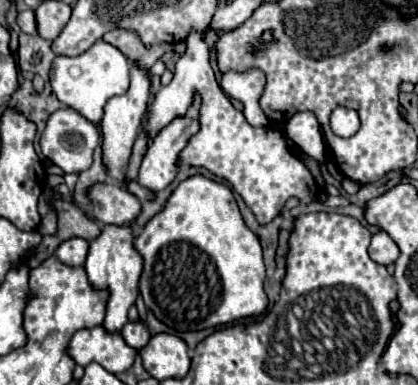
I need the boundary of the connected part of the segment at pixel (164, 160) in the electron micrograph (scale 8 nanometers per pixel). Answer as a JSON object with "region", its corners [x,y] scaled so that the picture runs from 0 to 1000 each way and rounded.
{"region":[[[467,244],[462,275],[452,275],[452,296],[433,306],[414,306],[404,327],[376,343],[333,442],[337,483],[376,499],[414,473],[428,442],[423,400],[433,400],[433,390],[443,384],[443,369],[452,369],[452,358],[471,348],[476,270],[481,270],[481,249]]]}

